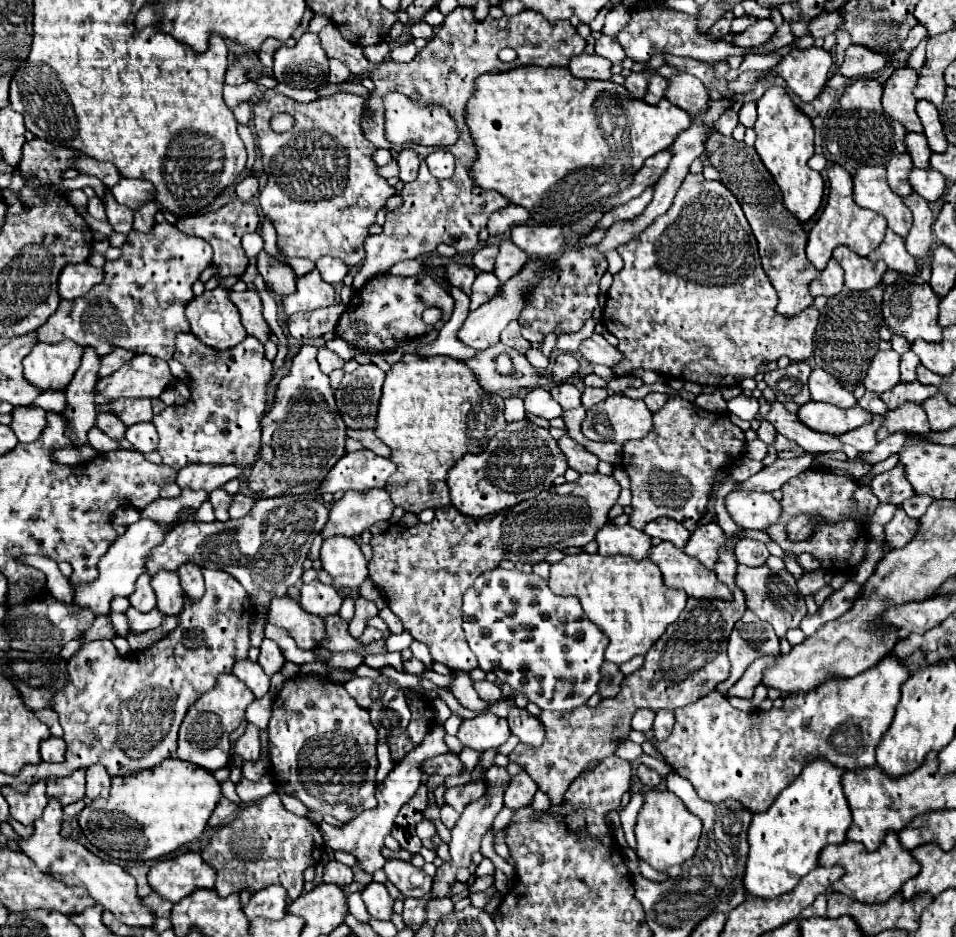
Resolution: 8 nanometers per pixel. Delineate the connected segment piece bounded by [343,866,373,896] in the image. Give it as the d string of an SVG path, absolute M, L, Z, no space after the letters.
M353 868L355 870L355 880L349 884L349 886L345 886L343 888L343 892L345 892L345 896L349 896L349 894L353 894L353 892L361 892L373 878L367 874L367 872L361 872L361 868Z

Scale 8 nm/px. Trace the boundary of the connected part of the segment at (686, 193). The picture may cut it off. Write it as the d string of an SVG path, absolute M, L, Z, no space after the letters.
M687 174L681 188L677 190L677 196L673 200L673 206L659 216L641 236L637 236L637 240L631 240L629 244L623 244L621 248L617 248L619 256L623 258L623 268L621 272L617 272L613 276L613 284L607 292L607 304L603 310L603 324L607 326L607 330L619 338L619 350L625 354L625 364L617 366L617 372L629 372L633 368L643 368L643 370L653 370L657 374L665 374L671 378L679 378L679 380L691 380L697 382L701 386L735 386L743 380L743 378L753 378L757 374L757 366L761 362L771 362L771 360L779 360L781 356L789 356L793 362L805 362L811 354L813 354L813 332L817 328L819 322L819 310L815 306L805 308L803 312L795 314L795 316L783 316L779 314L777 308L777 292L773 288L773 284L769 282L765 270L761 268L761 256L757 250L757 240L749 228L749 222L739 206L739 202L735 200L735 196L721 184L721 182L707 182L701 174Z

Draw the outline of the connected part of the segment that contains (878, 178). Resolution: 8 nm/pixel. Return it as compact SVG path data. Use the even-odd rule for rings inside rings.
M861 166L853 176L853 196L861 208L879 212L887 218L887 224L899 236L907 236L913 226L911 212L887 184L887 172L883 166Z

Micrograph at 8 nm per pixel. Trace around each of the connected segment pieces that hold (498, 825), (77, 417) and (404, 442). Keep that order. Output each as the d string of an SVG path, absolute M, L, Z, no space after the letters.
M503 808L499 814L497 814L497 818L495 818L495 822L493 822L493 834L497 834L499 830L503 830L507 824L509 824L509 820L515 816L515 812L517 810L511 810L511 808Z
M87 346L79 370L65 388L67 408L63 412L65 416L69 416L69 420L73 420L73 434L77 436L77 440L81 440L79 446L87 444L87 430L95 424L97 418L93 384L97 382L99 368L101 368L101 356L93 346Z
M403 354L387 372L375 428L393 450L391 460L397 464L397 472L385 486L395 506L407 512L449 506L447 474L455 460L467 452L483 452L489 438L505 426L503 398L485 392L465 362L449 356Z

